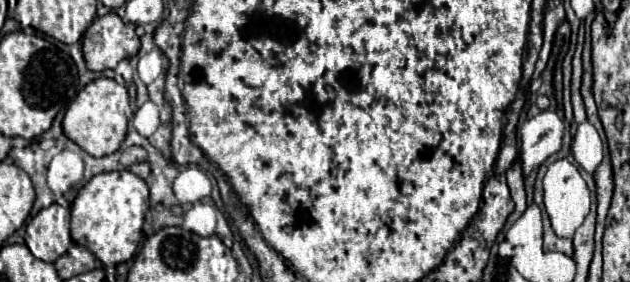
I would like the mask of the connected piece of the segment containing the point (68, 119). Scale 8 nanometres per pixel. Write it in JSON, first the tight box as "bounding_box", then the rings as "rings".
{"bounding_box":[63,77,131,157],"rings":[[[99,77],[85,85],[75,101],[69,105],[65,119],[63,119],[63,133],[75,141],[83,151],[87,151],[93,157],[105,157],[119,149],[127,135],[127,123],[131,119],[131,103],[129,93],[123,85],[119,85],[115,79]]]}

